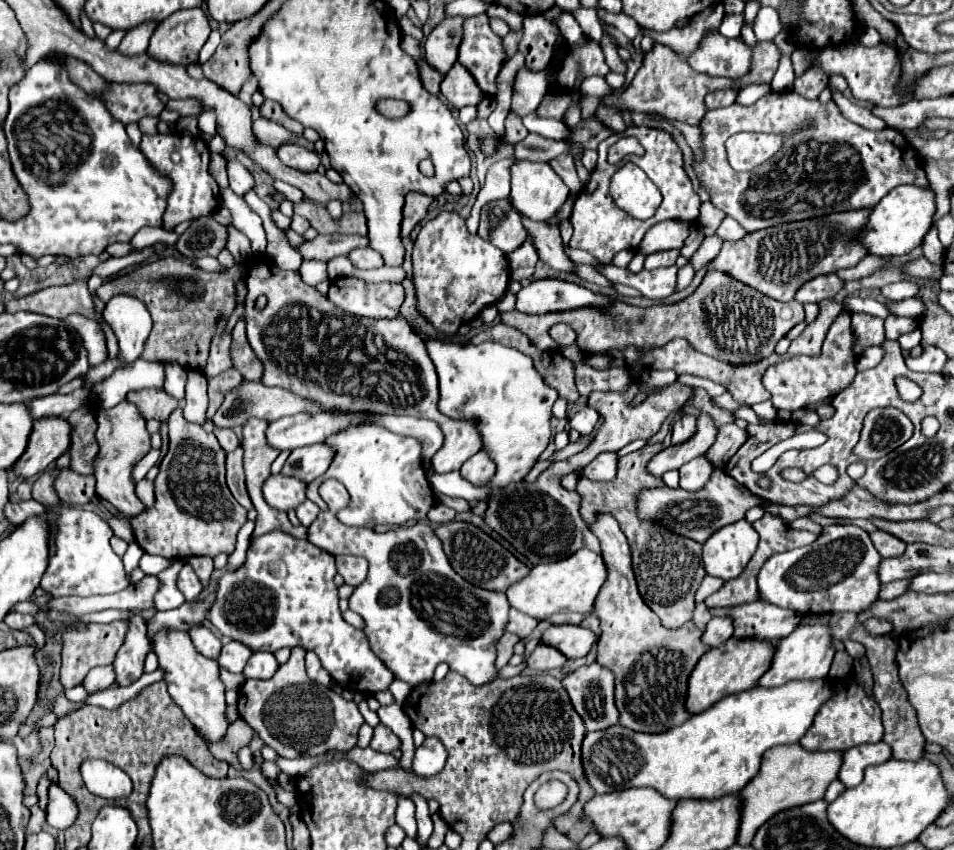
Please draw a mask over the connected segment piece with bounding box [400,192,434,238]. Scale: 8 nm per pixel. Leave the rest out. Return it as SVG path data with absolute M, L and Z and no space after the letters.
M410 192L406 196L406 202L404 202L404 218L402 218L402 228L400 228L400 236L402 238L408 238L412 228L426 216L428 212L428 206L434 198L432 196L424 196L424 194L418 194L418 192Z

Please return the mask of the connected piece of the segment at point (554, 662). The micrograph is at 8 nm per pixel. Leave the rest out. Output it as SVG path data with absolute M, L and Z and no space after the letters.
M538 644L536 650L528 658L528 668L544 672L544 670L560 668L564 662L566 662L566 658L558 650L554 650L550 646L544 646L544 644Z

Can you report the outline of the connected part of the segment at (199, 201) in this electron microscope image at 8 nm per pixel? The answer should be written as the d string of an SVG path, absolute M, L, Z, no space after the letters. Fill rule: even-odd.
M154 134L154 136L142 136L140 142L140 152L146 156L146 160L154 166L154 170L158 174L164 174L170 182L172 182L172 192L168 194L168 202L172 202L174 208L170 208L170 212L174 214L164 214L162 216L162 228L164 230L172 230L174 226L187 221L191 218L211 215L214 210L218 210L220 206L220 190L216 180L212 178L212 174L208 172L208 164L210 164L210 152L206 142L198 136L190 136L190 134L170 134L170 136L162 136L162 134ZM160 152L172 152L170 156L166 156L166 160L160 166Z

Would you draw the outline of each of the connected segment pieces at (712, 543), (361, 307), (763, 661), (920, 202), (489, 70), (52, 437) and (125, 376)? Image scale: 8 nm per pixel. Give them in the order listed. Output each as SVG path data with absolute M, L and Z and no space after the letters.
M738 520L714 532L702 544L702 560L708 576L736 578L750 562L758 546L758 534L750 522Z
M344 276L330 282L328 300L354 316L396 318L404 302L404 288L400 284L374 284L356 276Z
M730 638L726 644L718 648L710 648L696 664L688 678L688 696L684 702L684 708L690 714L698 714L712 704L716 704L720 698L744 692L756 686L768 664L772 662L772 650L774 646L770 642L756 642L756 640L734 640Z
M898 186L890 190L872 208L868 222L864 226L864 234L860 234L860 242L868 250L868 254L874 254L874 256L882 256L882 258L904 256L916 246L920 246L924 234L930 228L934 210L936 210L936 202L930 190L920 190L916 186Z
M484 14L466 18L462 24L464 36L458 46L458 62L468 68L468 72L476 78L478 86L484 94L496 94L496 76L504 62L504 50L500 44L500 36L496 36Z
M40 418L34 422L24 454L12 464L12 472L20 478L30 478L52 464L70 444L70 424L66 418Z
M142 358L122 364L110 378L92 388L100 408L112 408L126 398L128 392L140 388L162 388L164 370L160 362L146 362Z

